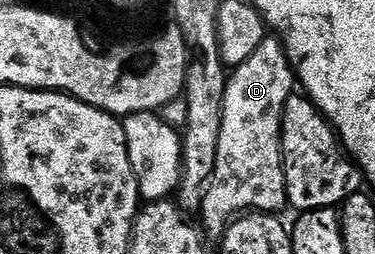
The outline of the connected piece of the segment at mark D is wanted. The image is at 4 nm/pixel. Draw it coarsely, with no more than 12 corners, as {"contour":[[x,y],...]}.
{"contour":[[275,37],[227,76],[198,212],[220,237],[288,207],[280,130],[297,87]]}

